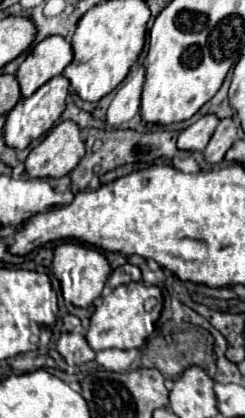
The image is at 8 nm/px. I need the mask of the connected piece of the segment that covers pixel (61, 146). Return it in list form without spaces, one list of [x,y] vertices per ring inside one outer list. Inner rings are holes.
[[[71,120],[57,124],[27,156],[25,172],[29,178],[61,178],[69,174],[85,156],[79,126]]]

